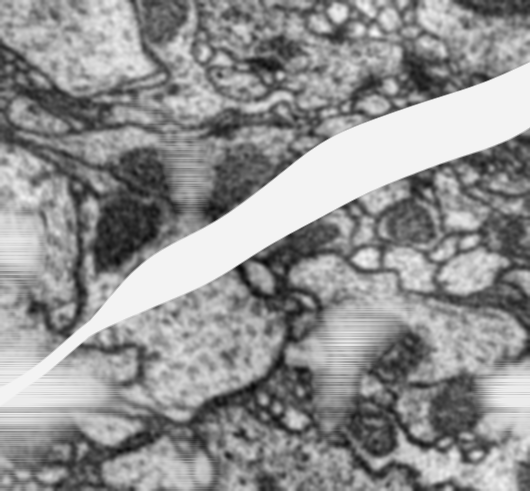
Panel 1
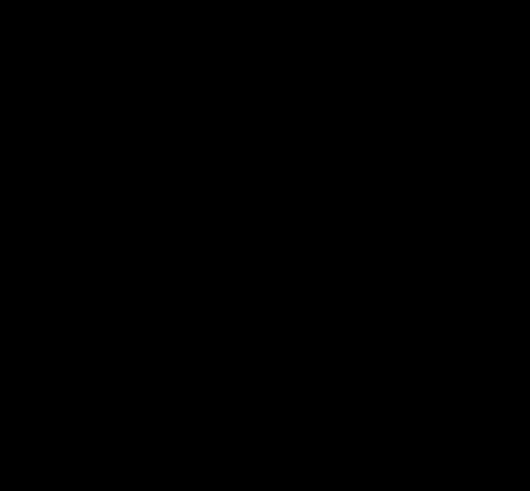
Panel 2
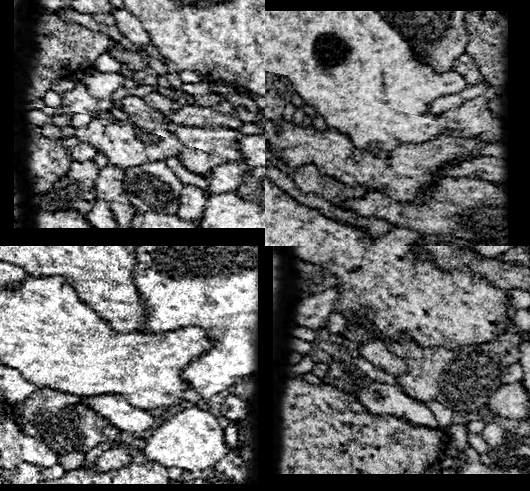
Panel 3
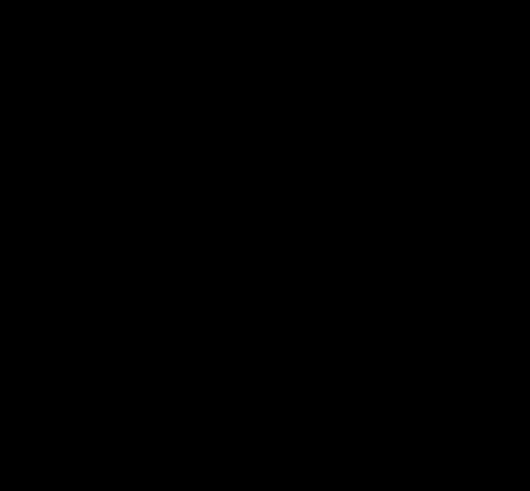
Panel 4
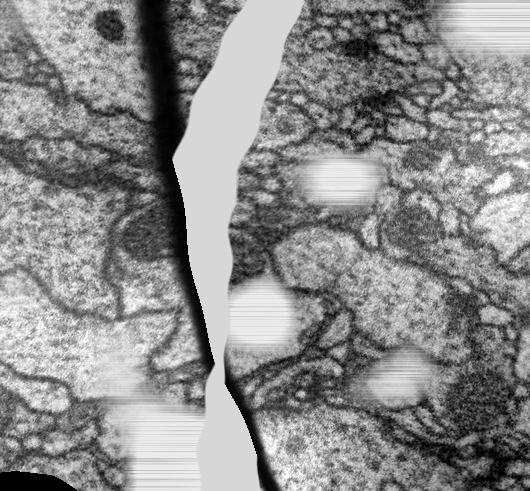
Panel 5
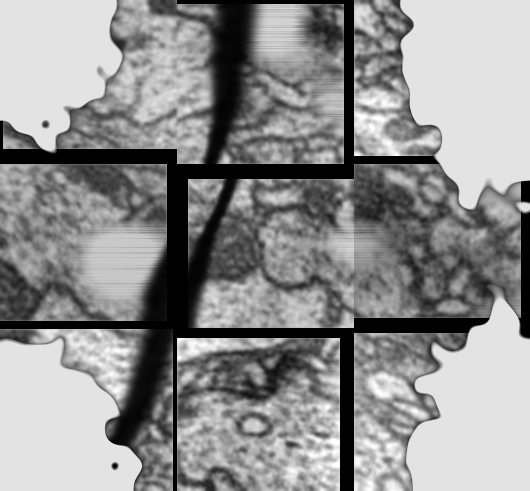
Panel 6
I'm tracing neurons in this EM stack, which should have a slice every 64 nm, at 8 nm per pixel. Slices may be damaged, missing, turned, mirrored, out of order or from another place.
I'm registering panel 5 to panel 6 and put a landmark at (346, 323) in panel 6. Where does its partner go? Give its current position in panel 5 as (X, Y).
(344, 322)

